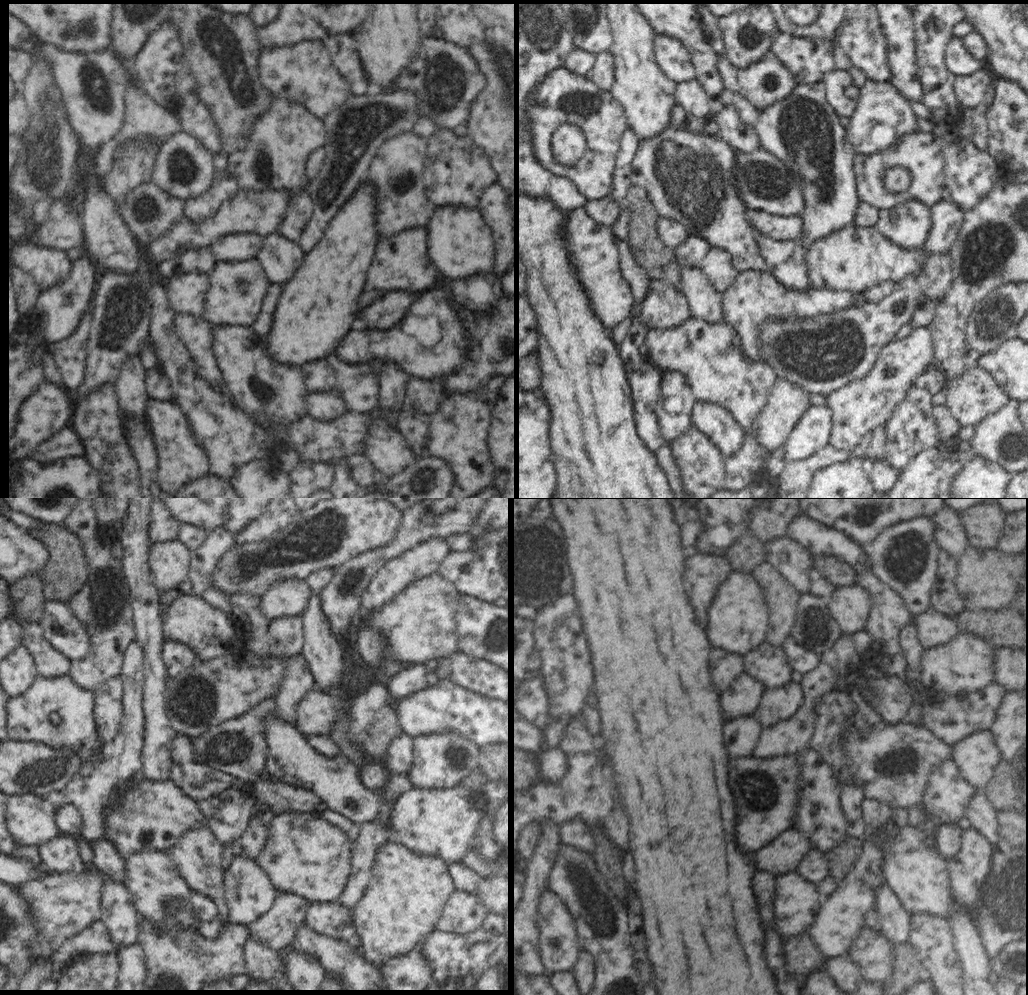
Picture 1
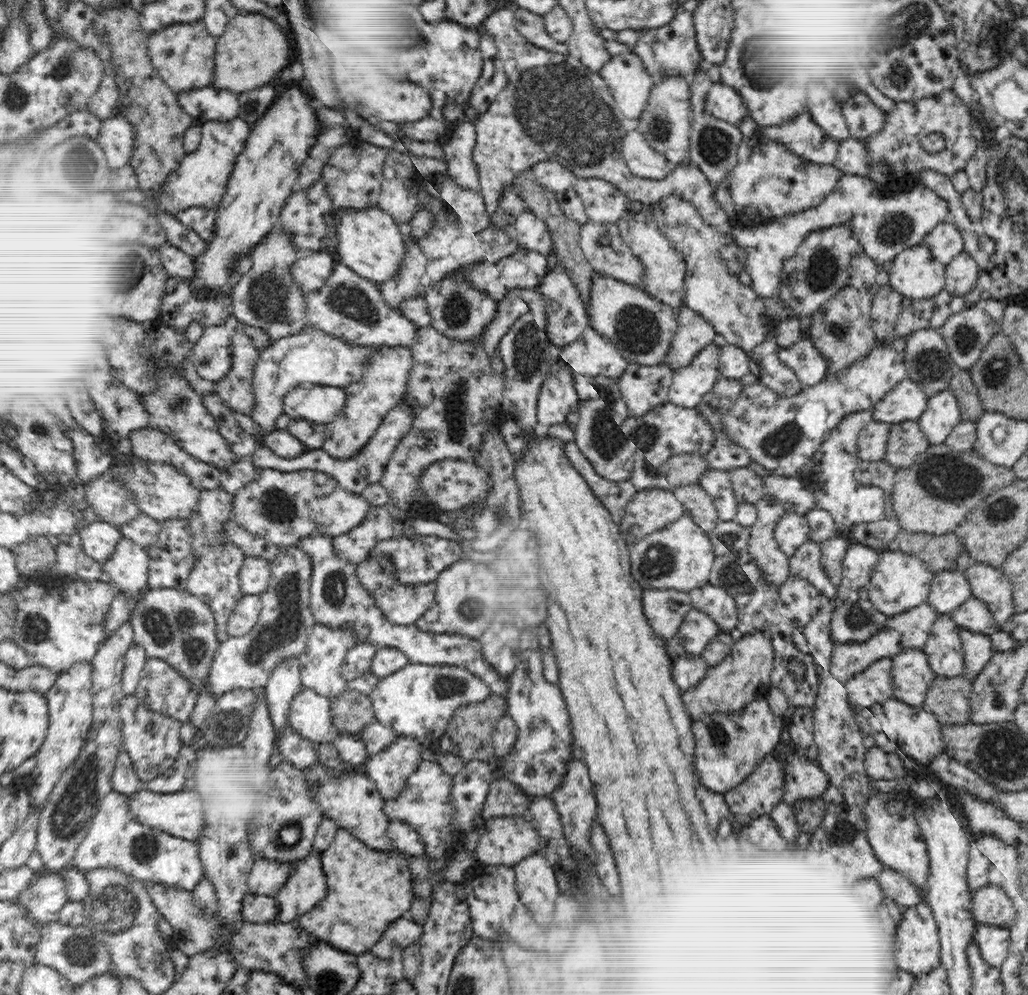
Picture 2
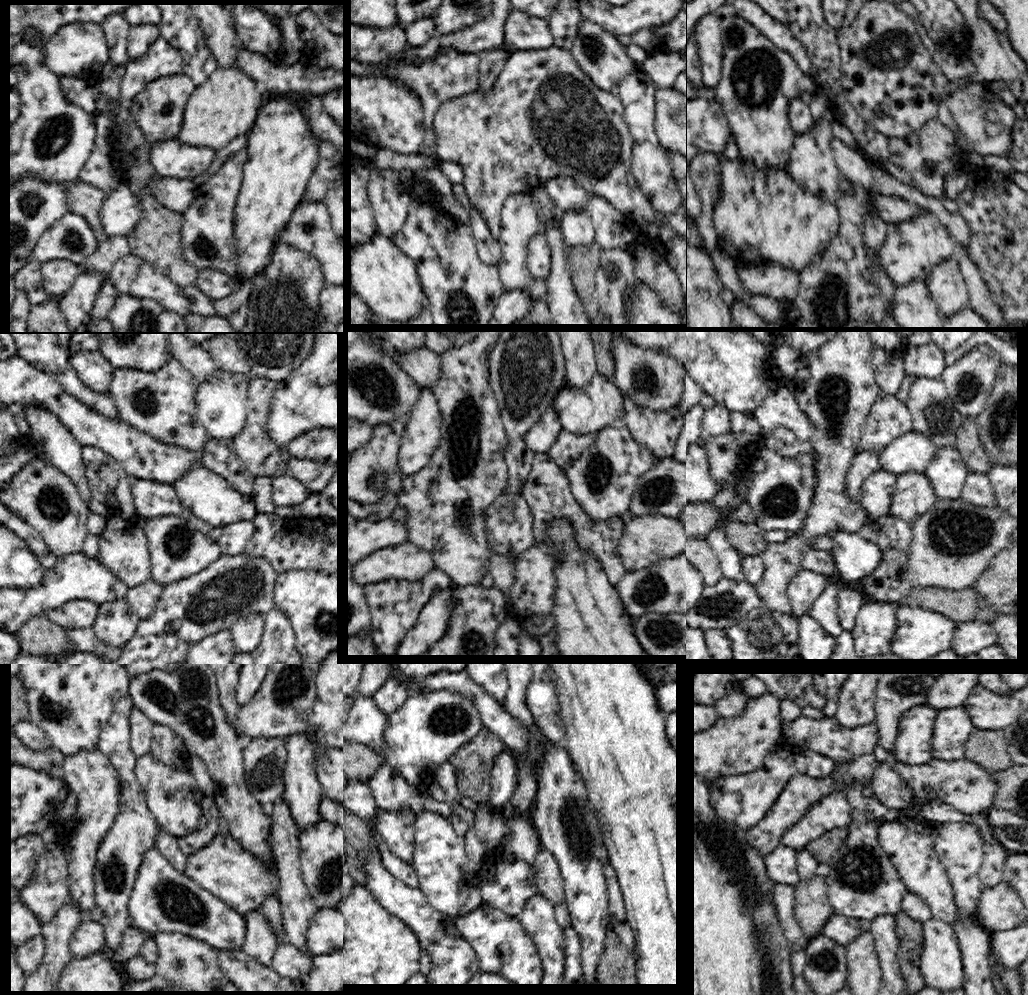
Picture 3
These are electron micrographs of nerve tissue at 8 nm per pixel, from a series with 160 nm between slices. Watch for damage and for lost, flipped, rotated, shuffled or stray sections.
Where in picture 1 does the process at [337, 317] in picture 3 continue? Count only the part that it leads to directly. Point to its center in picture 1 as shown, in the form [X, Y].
[387, 312]

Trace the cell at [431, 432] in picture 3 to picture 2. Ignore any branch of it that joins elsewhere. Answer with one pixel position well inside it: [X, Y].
[353, 474]

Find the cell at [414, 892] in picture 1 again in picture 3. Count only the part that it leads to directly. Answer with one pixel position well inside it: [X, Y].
[377, 955]

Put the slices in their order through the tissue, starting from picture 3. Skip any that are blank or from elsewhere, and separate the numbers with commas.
3, 2, 1

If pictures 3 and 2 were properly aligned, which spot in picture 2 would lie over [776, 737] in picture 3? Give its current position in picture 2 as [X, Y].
[760, 695]

